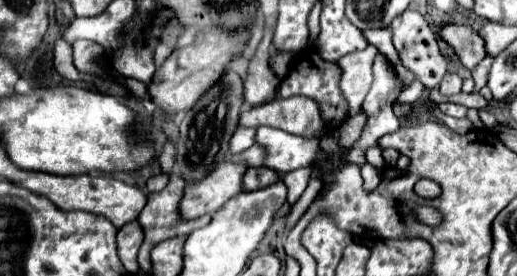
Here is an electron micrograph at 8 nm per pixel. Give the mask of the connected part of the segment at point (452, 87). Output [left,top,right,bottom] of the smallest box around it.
[439,73,463,95]

